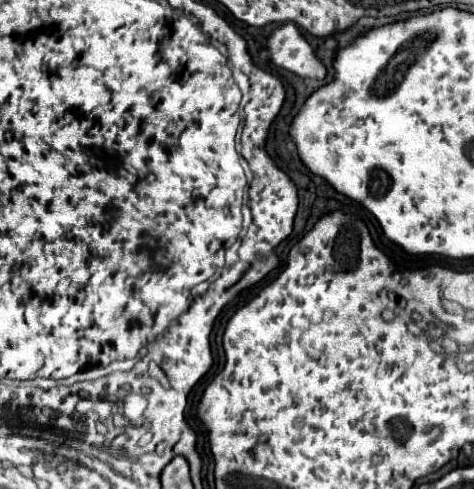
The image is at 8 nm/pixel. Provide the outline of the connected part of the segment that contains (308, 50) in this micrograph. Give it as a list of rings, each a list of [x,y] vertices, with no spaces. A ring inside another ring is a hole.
[[[295,23],[275,29],[267,41],[269,57],[277,67],[283,67],[305,79],[325,79],[327,67],[315,55],[313,47]]]

